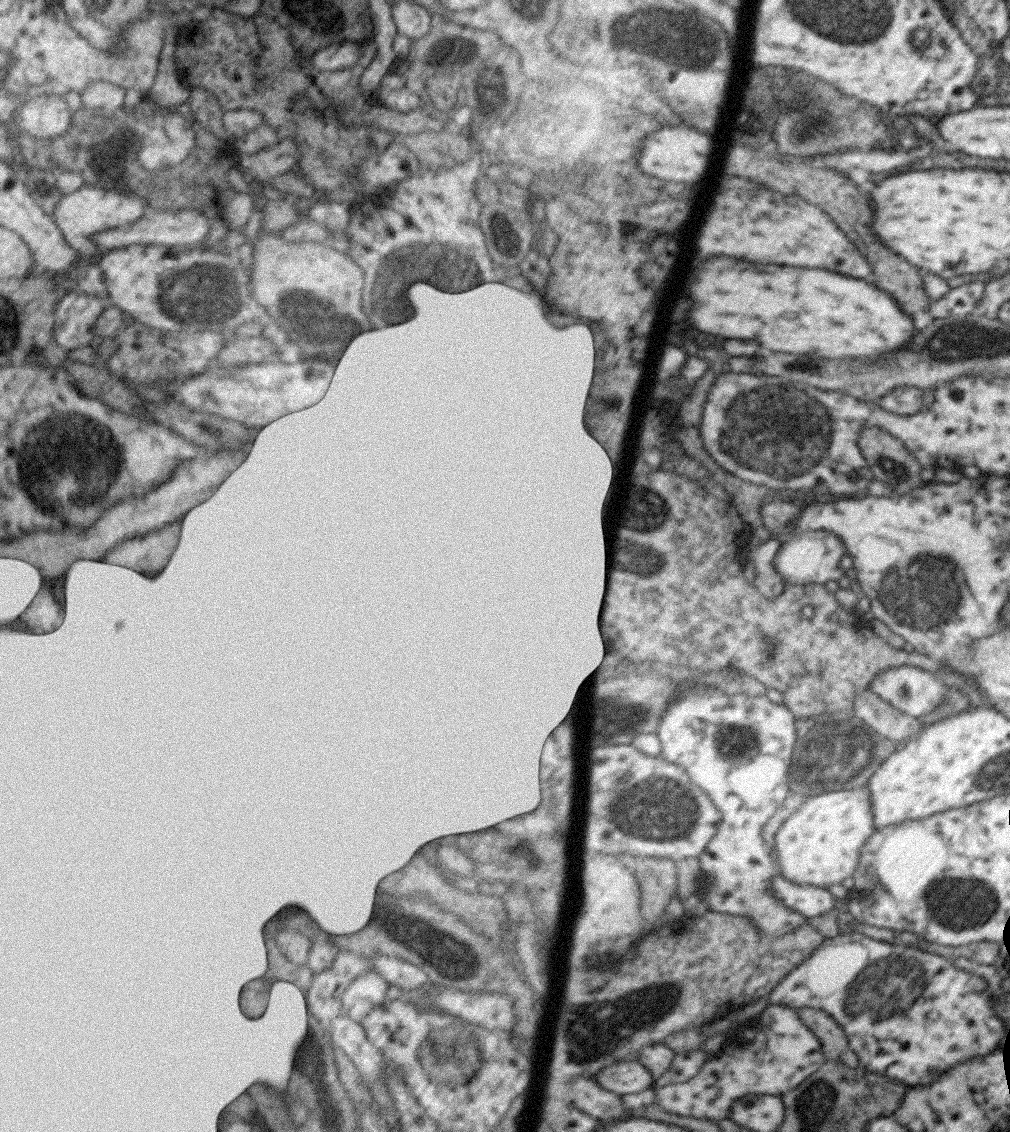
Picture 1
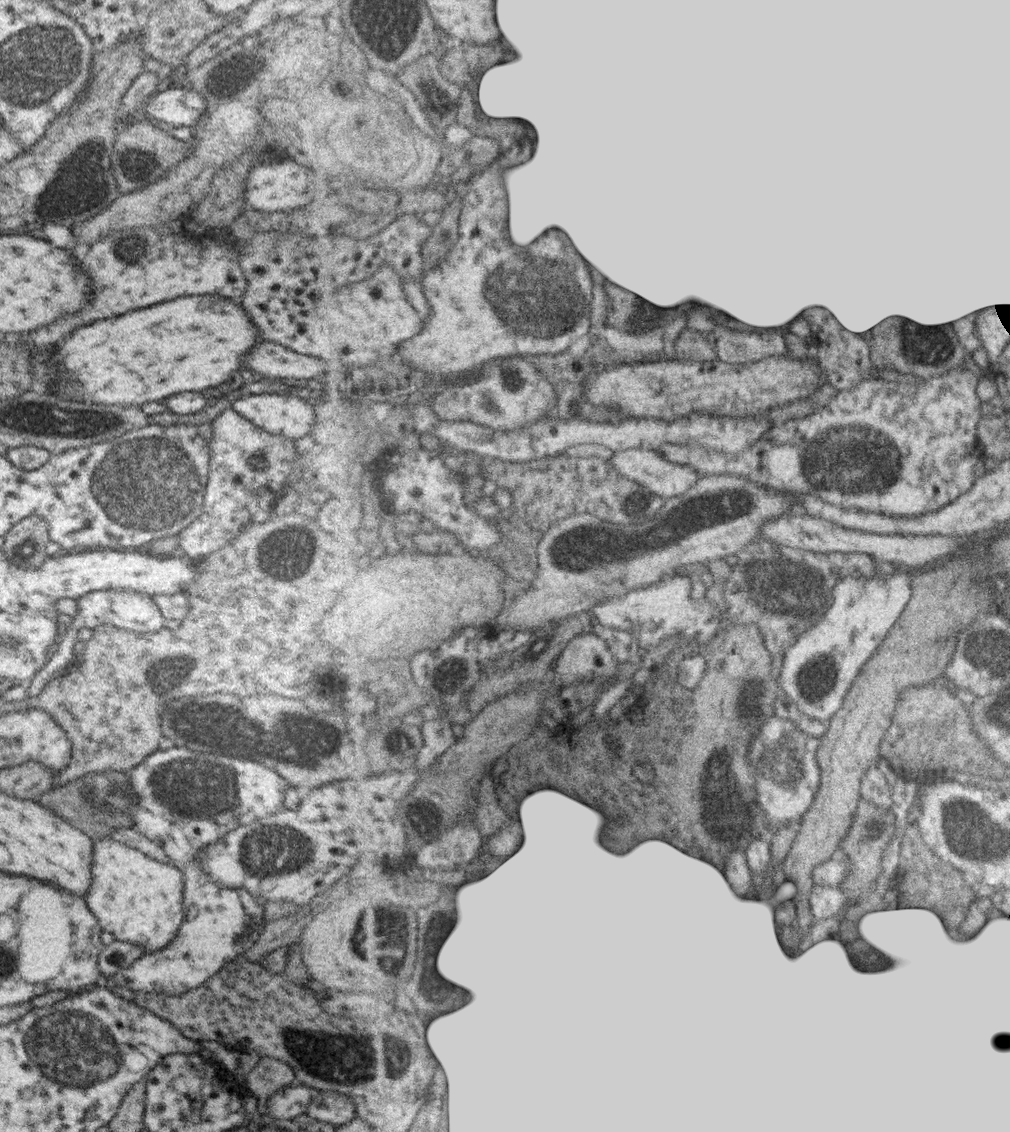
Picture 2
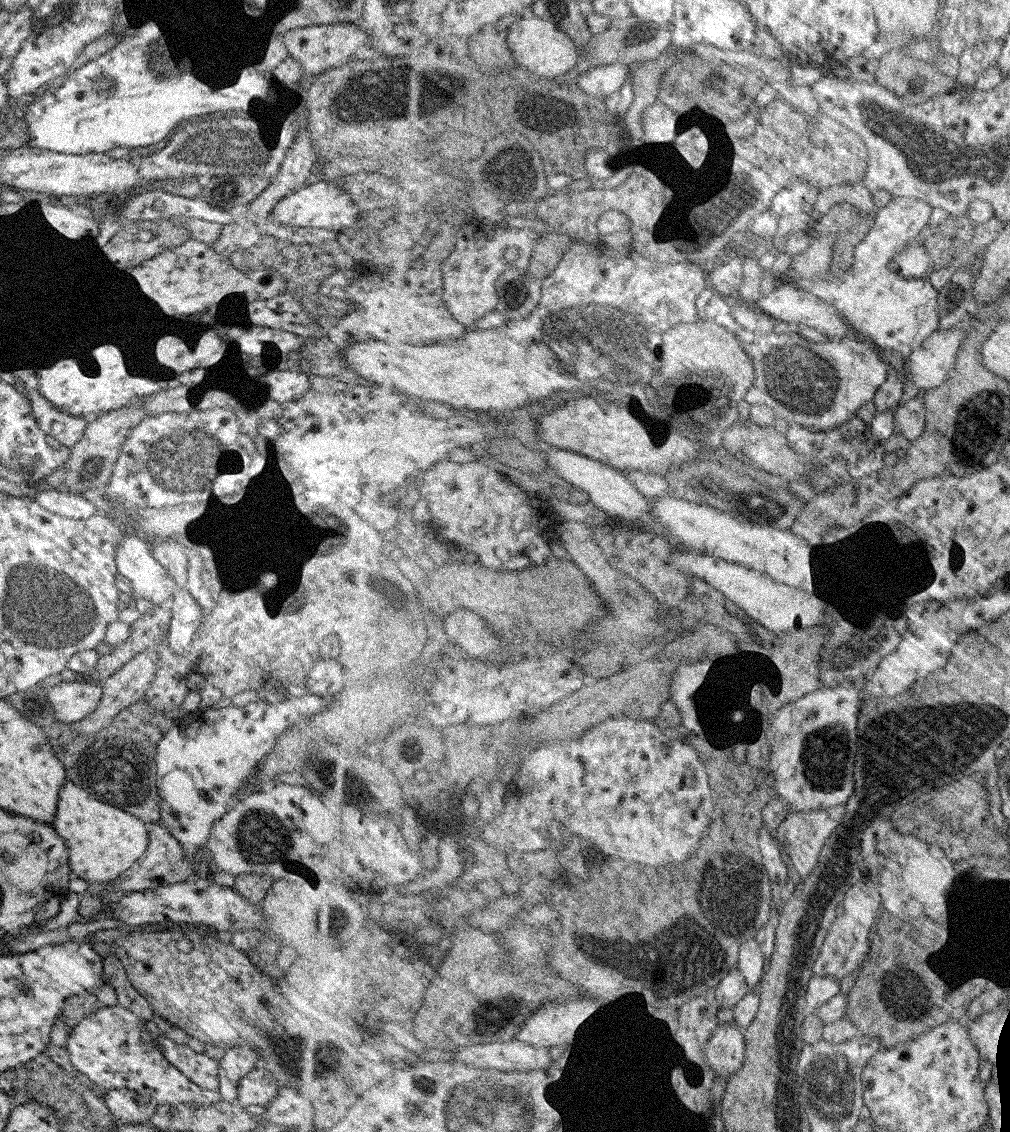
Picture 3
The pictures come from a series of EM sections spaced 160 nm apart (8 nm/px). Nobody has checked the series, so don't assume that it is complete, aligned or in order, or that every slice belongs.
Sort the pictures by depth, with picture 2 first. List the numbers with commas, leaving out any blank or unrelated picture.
2, 1, 3

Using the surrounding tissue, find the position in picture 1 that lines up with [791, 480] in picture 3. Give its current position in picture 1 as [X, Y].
[202, 395]

